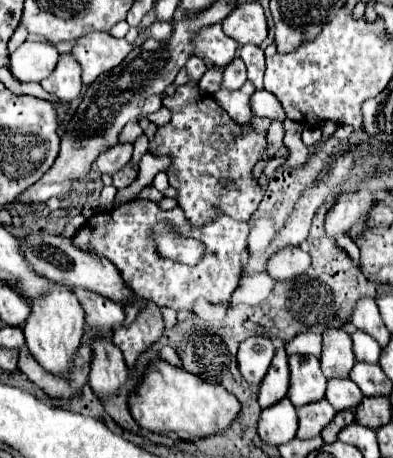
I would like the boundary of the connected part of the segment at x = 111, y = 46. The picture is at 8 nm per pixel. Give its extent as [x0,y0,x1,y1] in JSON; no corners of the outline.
[72,32,142,84]

